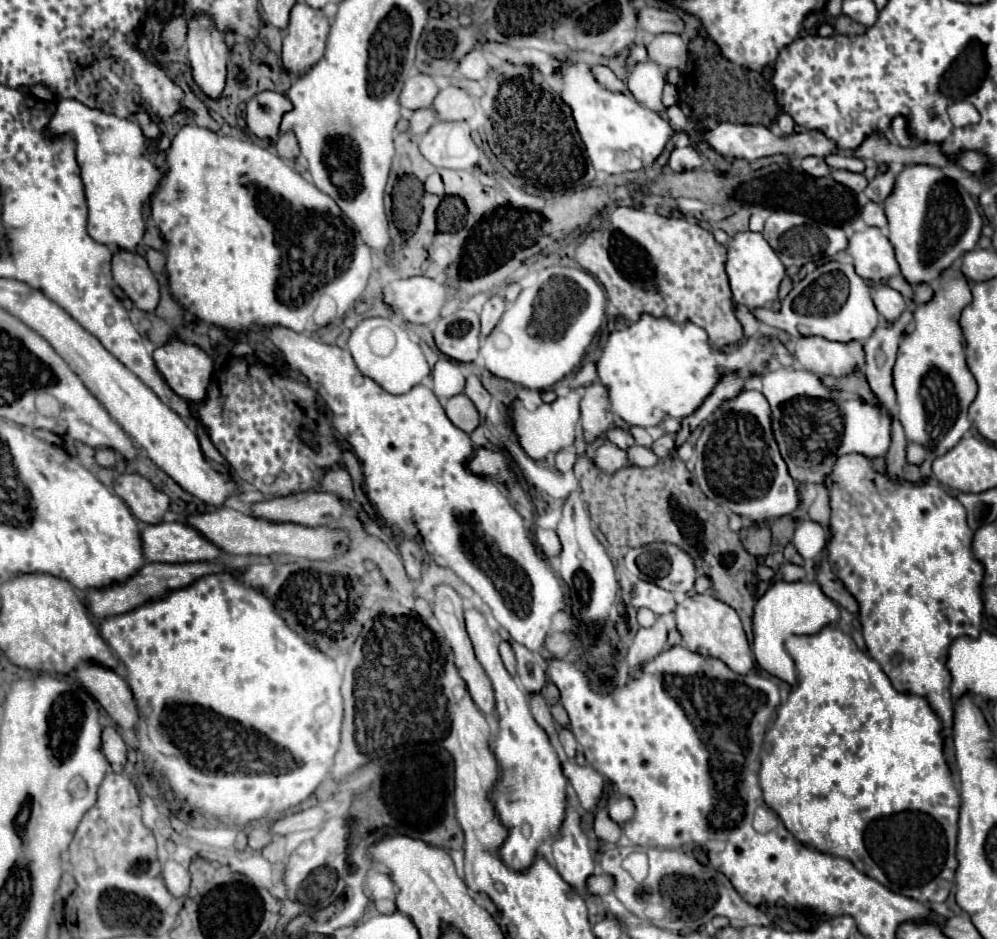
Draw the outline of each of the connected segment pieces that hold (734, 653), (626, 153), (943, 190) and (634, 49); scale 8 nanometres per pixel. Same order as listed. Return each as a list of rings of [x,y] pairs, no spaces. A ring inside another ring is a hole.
[[[703,593],[703,595],[687,597],[683,603],[677,603],[673,615],[675,615],[675,627],[681,633],[687,649],[703,657],[721,659],[731,671],[741,673],[741,675],[747,675],[753,669],[751,647],[735,609],[715,599],[711,593]]]
[[[561,53],[559,59],[563,61],[559,77],[565,83],[561,99],[573,109],[577,131],[593,167],[605,173],[627,173],[653,165],[671,139],[669,121],[657,111],[639,105],[633,97],[603,89],[597,81],[593,81],[595,77],[591,75],[591,65],[587,61],[575,59],[569,53]]]
[[[929,165],[905,167],[897,175],[895,193],[885,201],[885,215],[889,221],[889,241],[895,247],[901,273],[911,285],[935,285],[955,259],[977,245],[981,235],[981,215],[971,195],[947,179],[941,169]]]
[[[633,43],[633,45],[629,45],[629,55],[627,55],[627,59],[625,59],[625,65],[627,65],[627,69],[631,69],[633,65],[637,65],[637,63],[641,63],[641,61],[647,61],[649,57],[647,57],[647,49],[645,49],[645,45],[643,43]]]

